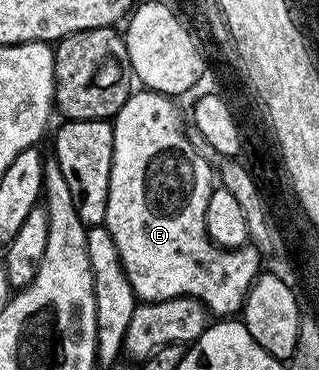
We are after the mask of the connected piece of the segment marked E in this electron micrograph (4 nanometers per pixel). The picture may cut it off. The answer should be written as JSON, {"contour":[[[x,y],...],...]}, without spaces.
{"contour":[[[139,88],[116,112],[113,119],[109,200],[103,225],[109,236],[113,236],[113,244],[117,244],[117,256],[121,256],[123,270],[129,276],[129,284],[139,302],[195,298],[212,315],[227,320],[242,311],[243,301],[261,273],[261,255],[250,244],[235,250],[222,250],[209,240],[205,208],[213,189],[213,166],[193,152],[185,125],[179,119],[179,110],[171,102],[174,101],[168,95]]]}

